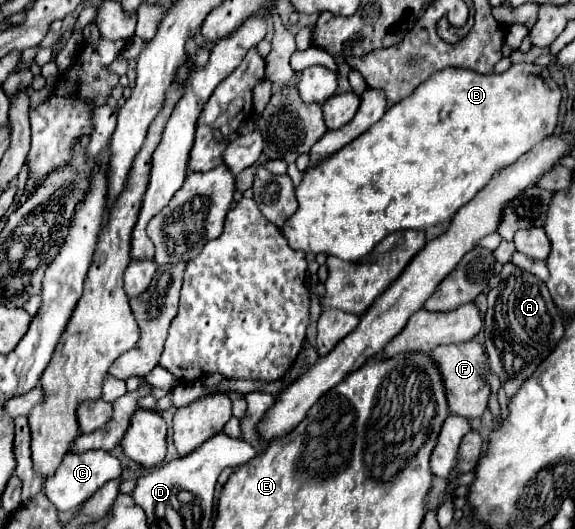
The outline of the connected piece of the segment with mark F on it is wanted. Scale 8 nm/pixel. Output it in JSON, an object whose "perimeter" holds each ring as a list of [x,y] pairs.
{"perimeter":[[[472,339],[466,343],[458,343],[458,345],[440,345],[432,351],[432,359],[436,359],[436,363],[444,375],[450,411],[456,415],[462,415],[466,419],[482,417],[482,413],[488,407],[488,397],[490,397],[490,385],[486,381],[486,375],[488,375],[486,349],[478,341]]]}

